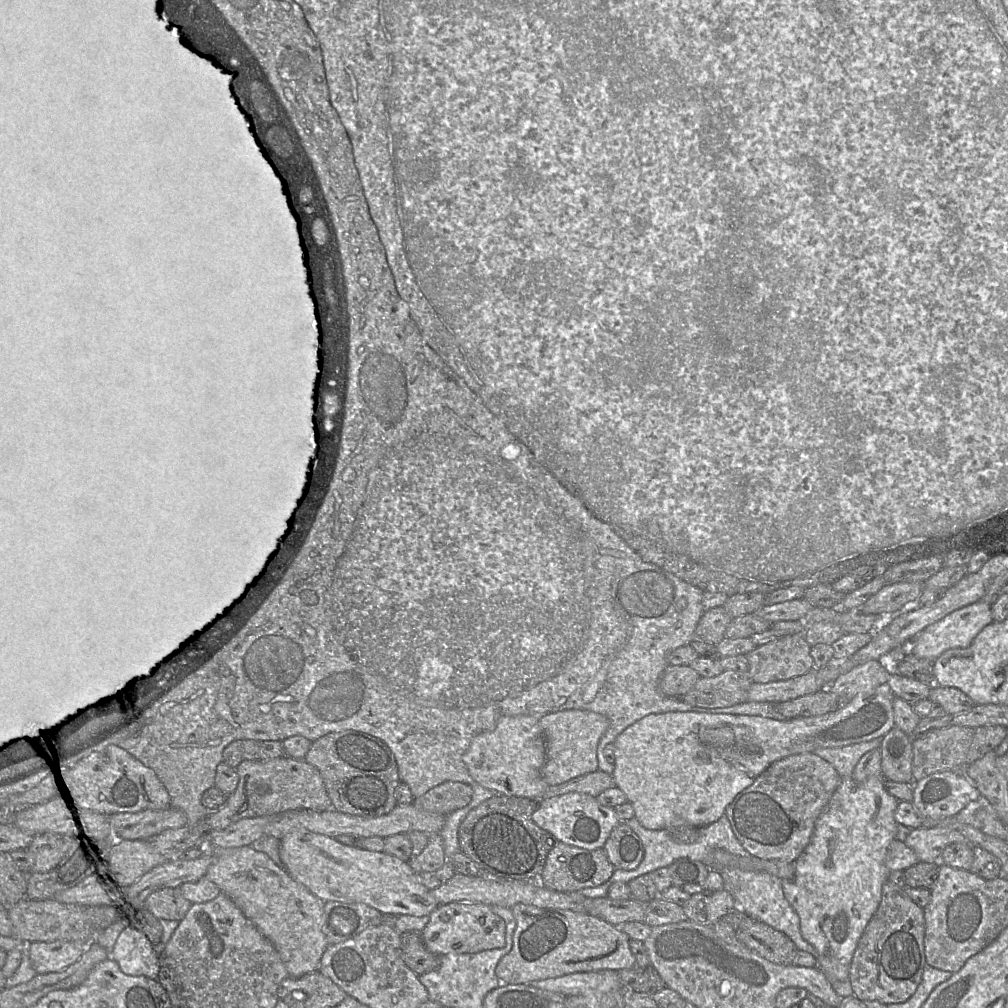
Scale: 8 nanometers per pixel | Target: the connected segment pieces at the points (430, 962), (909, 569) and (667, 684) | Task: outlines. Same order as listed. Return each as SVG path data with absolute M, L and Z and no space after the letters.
M408 931L400 935L402 958L412 971L420 976L439 968L439 956L426 948L421 933Z
M934 556L922 560L898 564L882 575L886 584L899 582L922 582L943 568L944 556Z
M667 665L660 680L660 691L668 696L679 698L686 694L699 680L700 675L689 665Z

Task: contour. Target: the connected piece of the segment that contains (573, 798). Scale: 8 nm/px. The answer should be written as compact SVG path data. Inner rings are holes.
M576 792L541 799L532 819L559 842L586 850L604 849L610 833L620 823L614 808L599 804L596 797Z

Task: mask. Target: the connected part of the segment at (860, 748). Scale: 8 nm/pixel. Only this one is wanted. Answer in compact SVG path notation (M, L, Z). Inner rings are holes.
M881 738L838 748L820 748L813 753L833 766L841 778L850 778L861 757L870 750L880 749Z

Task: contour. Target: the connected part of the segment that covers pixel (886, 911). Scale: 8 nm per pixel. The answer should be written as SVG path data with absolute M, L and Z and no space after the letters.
M889 879L882 886L880 904L865 927L854 951L850 968L849 981L852 992L859 1000L879 1001L886 1005L906 1002L917 990L926 964L924 951L925 918L923 908Z

